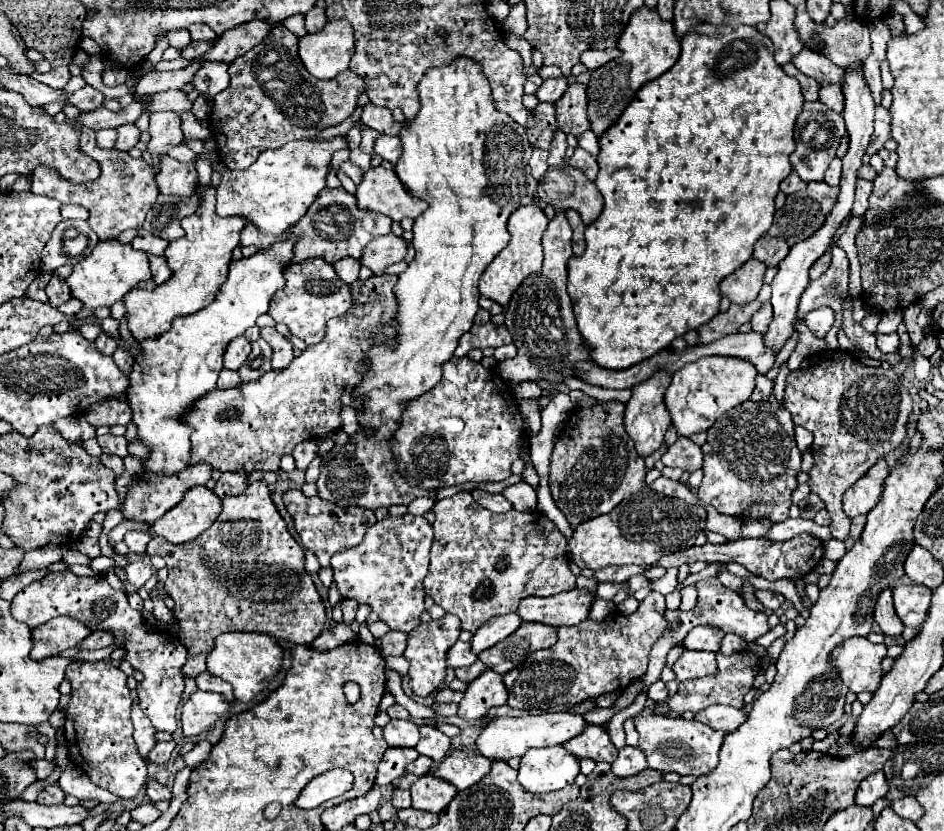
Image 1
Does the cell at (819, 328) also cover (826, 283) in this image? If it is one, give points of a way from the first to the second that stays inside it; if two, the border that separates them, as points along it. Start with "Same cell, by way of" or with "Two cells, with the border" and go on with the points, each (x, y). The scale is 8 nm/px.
Two cells, with the border (804, 320), (804, 317), (810, 311), (820, 307), (830, 307), (831, 310), (834, 310), (835, 321), (824, 338)

